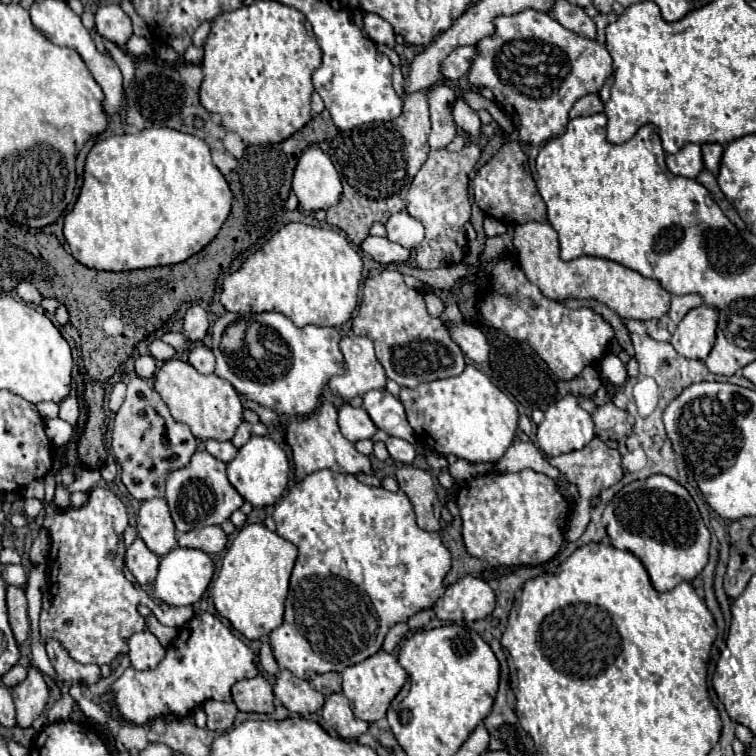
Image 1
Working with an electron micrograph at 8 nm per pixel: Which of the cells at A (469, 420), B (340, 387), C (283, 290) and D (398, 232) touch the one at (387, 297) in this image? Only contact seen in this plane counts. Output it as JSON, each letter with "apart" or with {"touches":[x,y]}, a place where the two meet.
{"A":{"touches":[434,379]},"B":{"touches":[374,350]},"C":{"touches":[354,313]},"D":"apart"}

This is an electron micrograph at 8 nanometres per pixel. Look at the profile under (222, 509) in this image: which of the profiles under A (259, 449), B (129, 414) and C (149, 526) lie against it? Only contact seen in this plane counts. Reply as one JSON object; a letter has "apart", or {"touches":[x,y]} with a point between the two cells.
{"A":{"touches":[233,485]},"B":{"touches":[177,468]},"C":{"touches":[171,515]}}

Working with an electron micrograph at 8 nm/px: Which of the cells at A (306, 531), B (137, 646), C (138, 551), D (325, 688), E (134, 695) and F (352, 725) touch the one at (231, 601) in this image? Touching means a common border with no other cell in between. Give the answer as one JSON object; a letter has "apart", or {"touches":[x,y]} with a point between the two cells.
{"A":{"touches":[289,578]},"B":"apart","C":"apart","D":"apart","E":{"touches":[239,635]},"F":"apart"}

